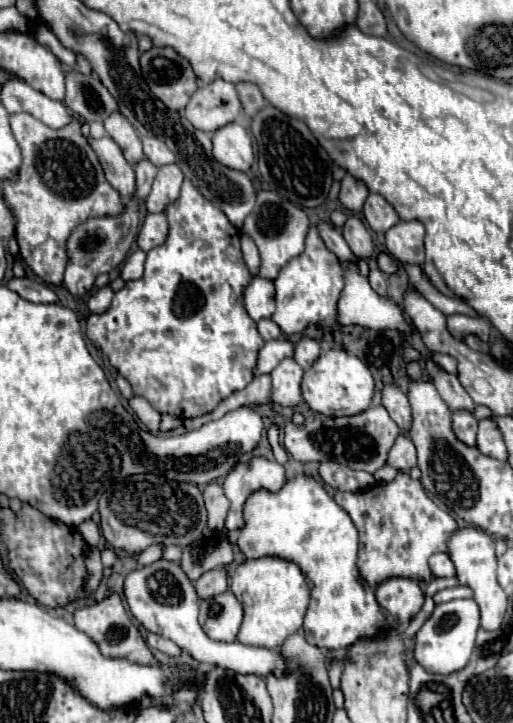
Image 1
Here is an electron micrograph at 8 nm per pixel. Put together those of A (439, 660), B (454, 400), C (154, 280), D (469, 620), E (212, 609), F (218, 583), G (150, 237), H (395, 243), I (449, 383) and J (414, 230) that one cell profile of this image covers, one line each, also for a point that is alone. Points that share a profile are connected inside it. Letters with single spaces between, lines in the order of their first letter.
A D
B I
C
E
F
G
H J

